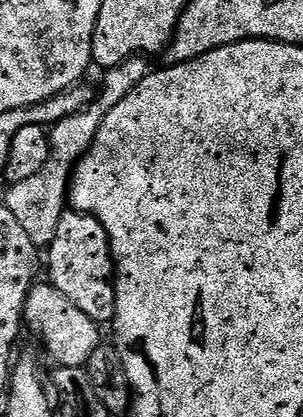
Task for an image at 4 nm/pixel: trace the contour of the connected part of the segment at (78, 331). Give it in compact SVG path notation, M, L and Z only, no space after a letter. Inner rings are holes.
M51 284L33 285L28 299L24 305L24 322L40 337L42 345L48 349L48 354L60 368L84 368L87 367L90 356L94 353L94 348L102 345L100 338L101 327L86 312L80 311L58 288Z

